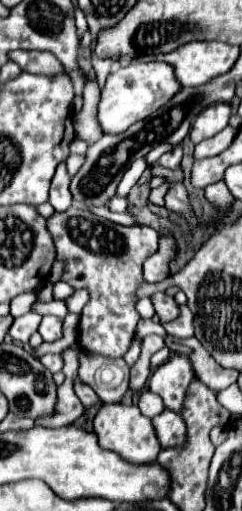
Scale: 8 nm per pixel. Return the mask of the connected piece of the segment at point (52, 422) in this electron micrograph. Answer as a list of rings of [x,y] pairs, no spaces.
[[[65,378],[65,382],[57,388],[57,404],[53,414],[41,416],[35,420],[35,426],[45,426],[45,428],[59,428],[59,426],[69,426],[73,424],[79,416],[83,414],[83,404],[73,392],[71,378]]]

